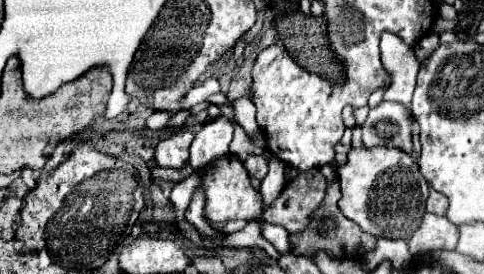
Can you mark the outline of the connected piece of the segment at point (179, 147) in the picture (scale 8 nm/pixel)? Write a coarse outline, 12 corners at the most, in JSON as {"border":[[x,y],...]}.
{"border":[[179,131],[155,149],[159,167],[189,165],[191,131]]}

